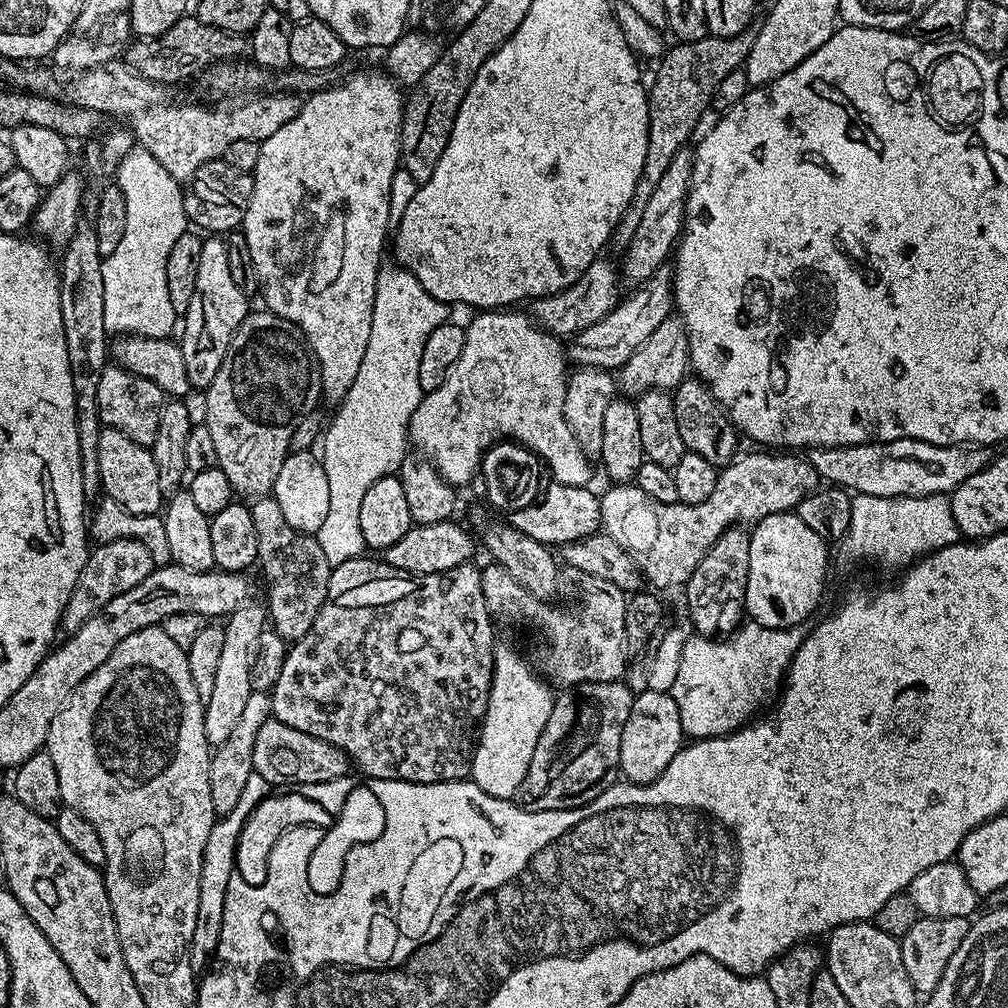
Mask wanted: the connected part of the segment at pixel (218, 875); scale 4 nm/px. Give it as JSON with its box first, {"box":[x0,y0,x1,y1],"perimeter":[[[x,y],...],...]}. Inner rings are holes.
{"box":[192,770,270,944],"perimeter":[[[253,770],[250,778],[246,778],[246,786],[242,789],[242,798],[238,798],[238,806],[234,806],[228,817],[217,819],[216,825],[210,830],[210,838],[206,838],[206,850],[202,854],[198,918],[192,943],[204,940],[204,944],[208,944],[208,940],[212,940],[212,932],[216,932],[216,920],[222,920],[222,910],[226,906],[226,886],[230,882],[232,873],[236,871],[236,844],[240,841],[242,826],[258,805],[264,803],[264,797],[269,795],[269,792],[270,785],[266,782],[266,778],[262,778],[259,771]],[[197,932],[204,932],[204,936],[199,936]]]}

